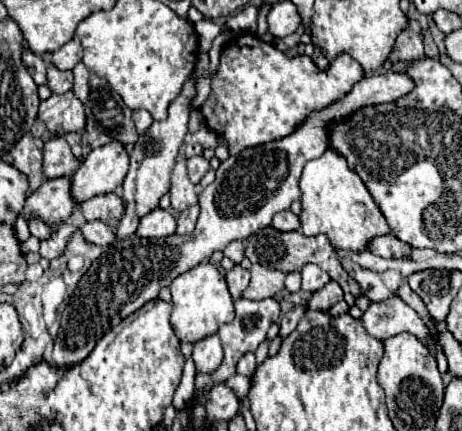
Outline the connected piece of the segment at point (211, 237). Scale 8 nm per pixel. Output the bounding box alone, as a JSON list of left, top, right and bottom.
[51,72,415,368]

